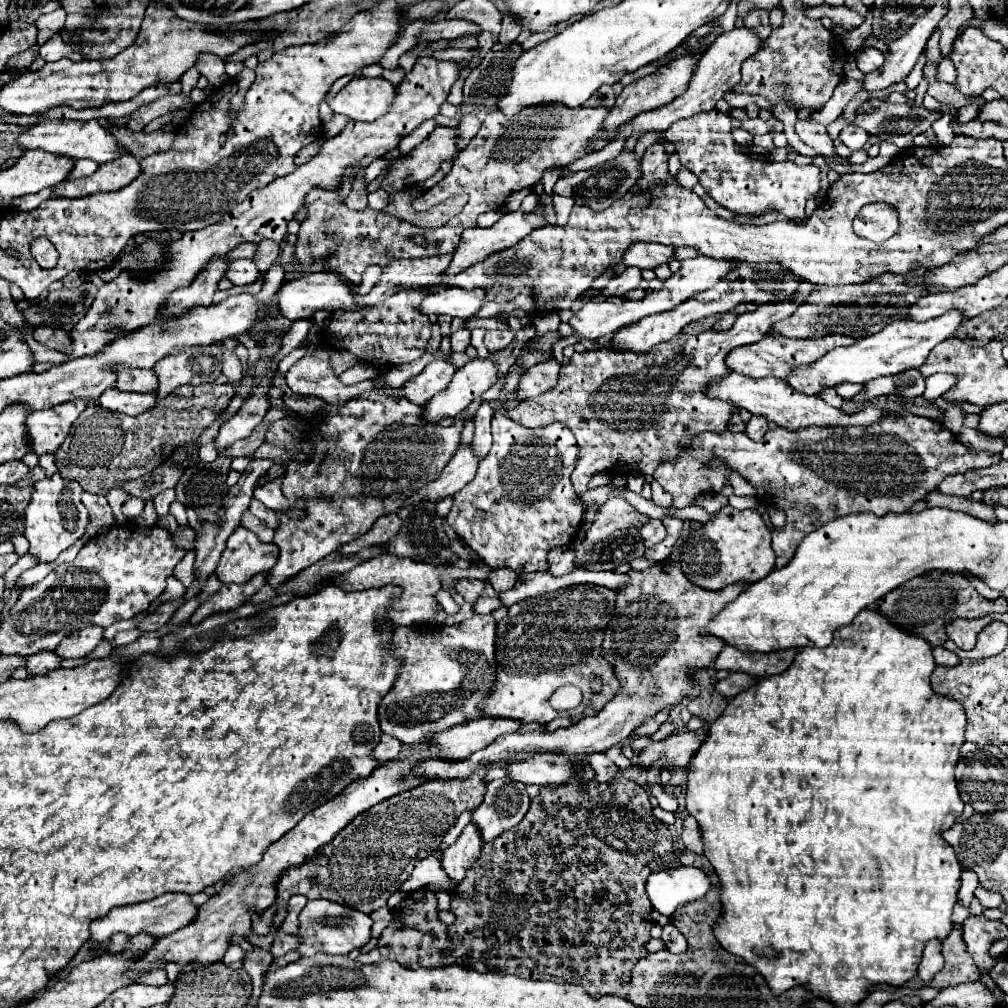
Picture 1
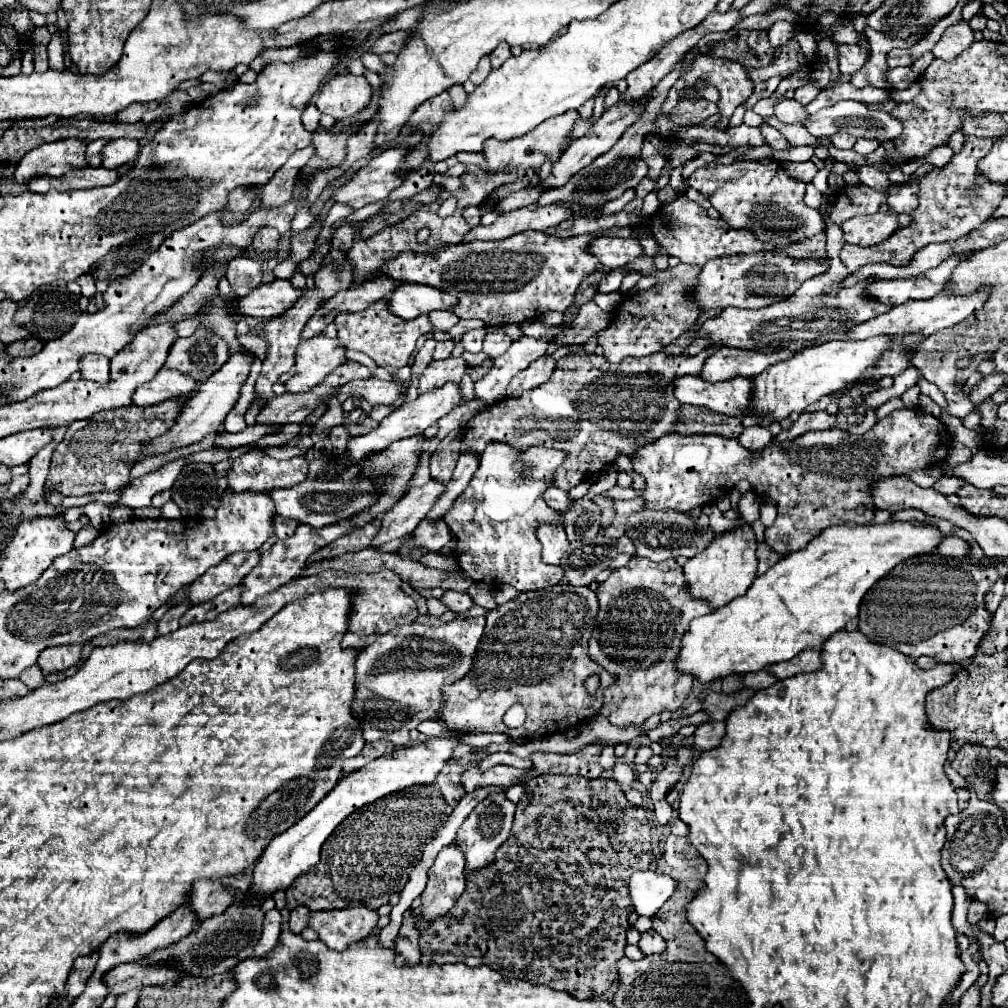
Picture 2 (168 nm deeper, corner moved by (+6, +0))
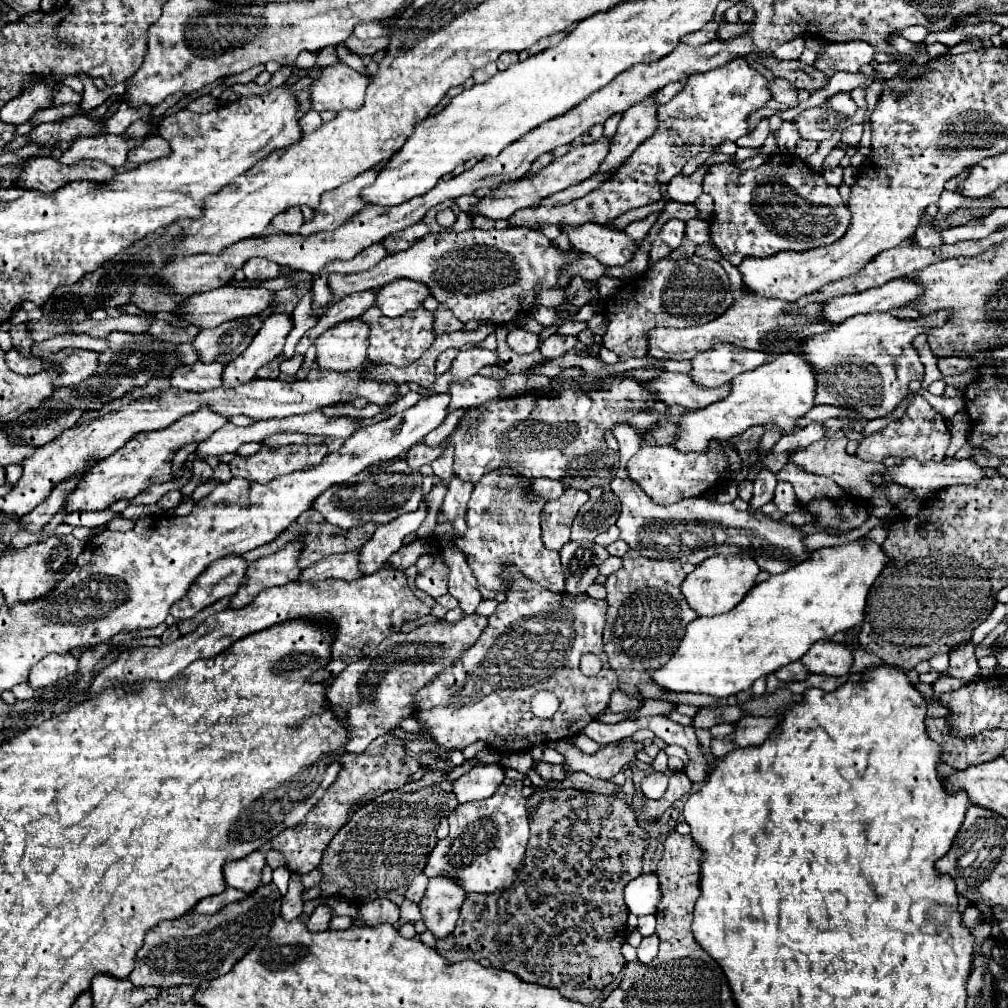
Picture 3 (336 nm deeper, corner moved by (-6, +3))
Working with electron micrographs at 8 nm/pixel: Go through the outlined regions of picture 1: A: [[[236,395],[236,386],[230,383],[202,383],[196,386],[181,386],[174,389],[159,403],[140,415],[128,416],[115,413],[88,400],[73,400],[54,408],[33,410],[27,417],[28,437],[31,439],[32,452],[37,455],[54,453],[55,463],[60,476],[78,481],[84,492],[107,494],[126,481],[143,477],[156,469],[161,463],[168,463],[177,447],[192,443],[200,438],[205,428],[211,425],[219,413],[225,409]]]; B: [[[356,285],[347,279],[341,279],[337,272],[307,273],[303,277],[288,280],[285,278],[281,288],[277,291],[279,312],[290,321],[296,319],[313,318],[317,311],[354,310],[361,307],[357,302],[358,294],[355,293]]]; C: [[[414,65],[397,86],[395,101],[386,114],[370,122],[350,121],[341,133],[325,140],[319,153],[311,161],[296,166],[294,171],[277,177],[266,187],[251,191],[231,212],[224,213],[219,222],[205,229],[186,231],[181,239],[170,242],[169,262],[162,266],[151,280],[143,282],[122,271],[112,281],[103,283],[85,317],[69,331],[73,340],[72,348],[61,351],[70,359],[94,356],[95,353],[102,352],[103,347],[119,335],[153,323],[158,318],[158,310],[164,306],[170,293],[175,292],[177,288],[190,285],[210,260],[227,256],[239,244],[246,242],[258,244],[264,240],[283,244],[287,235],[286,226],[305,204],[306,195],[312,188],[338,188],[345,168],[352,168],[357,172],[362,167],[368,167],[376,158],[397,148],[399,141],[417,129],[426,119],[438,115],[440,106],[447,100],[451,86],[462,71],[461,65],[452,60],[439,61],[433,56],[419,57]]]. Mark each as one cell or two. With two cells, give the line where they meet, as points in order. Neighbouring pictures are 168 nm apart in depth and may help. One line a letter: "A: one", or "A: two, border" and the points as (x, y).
A: two, border (91, 403), (76, 417), (70, 427), (70, 431), (54, 452)
B: one
C: one

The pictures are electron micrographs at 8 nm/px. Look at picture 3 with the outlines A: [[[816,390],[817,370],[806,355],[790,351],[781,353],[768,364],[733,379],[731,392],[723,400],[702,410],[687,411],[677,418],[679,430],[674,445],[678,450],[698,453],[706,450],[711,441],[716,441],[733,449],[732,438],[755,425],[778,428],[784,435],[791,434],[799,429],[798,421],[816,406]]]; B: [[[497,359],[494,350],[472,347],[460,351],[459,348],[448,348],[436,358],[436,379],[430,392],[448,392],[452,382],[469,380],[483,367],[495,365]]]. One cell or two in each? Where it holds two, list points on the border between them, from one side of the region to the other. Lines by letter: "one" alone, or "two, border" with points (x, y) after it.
A: one
B: two, border (459, 350), (449, 367), (436, 376)

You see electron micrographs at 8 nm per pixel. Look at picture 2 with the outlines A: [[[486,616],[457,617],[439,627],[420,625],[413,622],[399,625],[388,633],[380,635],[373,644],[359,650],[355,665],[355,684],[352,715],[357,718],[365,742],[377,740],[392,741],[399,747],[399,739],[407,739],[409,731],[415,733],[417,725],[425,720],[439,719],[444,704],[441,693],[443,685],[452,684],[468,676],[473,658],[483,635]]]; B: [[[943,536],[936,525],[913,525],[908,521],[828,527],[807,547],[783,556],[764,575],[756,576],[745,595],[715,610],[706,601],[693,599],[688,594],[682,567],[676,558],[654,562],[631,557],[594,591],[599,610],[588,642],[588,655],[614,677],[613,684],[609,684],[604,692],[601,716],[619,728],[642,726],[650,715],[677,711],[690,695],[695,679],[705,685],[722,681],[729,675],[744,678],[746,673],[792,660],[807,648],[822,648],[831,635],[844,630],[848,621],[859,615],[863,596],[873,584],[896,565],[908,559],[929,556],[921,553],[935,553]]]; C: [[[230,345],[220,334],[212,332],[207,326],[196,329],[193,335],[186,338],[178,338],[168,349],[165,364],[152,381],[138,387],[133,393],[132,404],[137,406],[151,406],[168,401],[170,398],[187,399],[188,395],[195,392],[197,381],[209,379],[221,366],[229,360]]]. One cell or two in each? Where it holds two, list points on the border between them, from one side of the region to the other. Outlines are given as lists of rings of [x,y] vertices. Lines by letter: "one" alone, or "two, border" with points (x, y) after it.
A: one
B: two, border (712, 612), (696, 616), (680, 636), (674, 667), (681, 674), (688, 674), (693, 680)
C: two, border (164, 366), (176, 368), (197, 380)

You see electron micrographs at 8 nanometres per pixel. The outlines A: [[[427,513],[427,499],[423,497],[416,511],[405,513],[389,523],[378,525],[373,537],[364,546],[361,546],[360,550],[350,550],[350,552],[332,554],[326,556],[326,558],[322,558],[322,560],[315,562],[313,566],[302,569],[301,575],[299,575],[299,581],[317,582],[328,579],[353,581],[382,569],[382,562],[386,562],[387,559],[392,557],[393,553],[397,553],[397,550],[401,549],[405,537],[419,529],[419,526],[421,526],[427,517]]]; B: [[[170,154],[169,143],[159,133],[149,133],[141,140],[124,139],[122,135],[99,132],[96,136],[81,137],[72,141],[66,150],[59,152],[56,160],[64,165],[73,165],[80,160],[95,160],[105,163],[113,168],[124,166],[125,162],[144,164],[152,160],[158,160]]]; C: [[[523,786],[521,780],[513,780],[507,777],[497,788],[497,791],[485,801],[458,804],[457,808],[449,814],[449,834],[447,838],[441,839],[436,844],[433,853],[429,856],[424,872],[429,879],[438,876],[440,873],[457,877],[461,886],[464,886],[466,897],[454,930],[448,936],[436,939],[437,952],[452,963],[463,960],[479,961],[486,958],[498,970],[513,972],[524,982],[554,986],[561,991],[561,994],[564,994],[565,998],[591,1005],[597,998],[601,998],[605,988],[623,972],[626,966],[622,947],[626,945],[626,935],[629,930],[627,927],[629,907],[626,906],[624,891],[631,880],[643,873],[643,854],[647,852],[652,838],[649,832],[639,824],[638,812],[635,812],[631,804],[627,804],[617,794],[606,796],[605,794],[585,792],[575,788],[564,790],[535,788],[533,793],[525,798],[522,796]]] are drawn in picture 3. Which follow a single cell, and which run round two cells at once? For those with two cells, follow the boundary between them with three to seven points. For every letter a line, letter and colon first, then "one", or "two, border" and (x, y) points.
A: two, border (360, 550), (359, 568), (365, 574)
B: two, border (143, 139), (140, 144), (133, 147), (126, 154), (126, 161)
C: two, border (525, 798), (529, 837), (512, 884), (489, 893), (474, 892), (466, 895)

